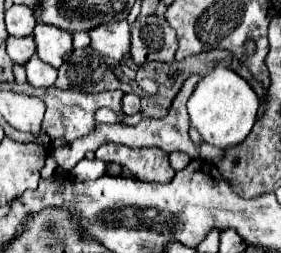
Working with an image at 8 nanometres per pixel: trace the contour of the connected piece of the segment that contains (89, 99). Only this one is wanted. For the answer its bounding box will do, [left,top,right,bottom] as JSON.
[20,83,124,143]

